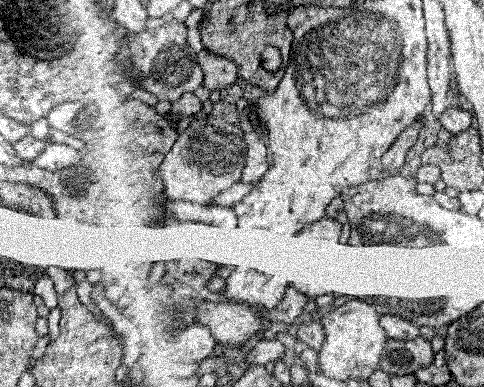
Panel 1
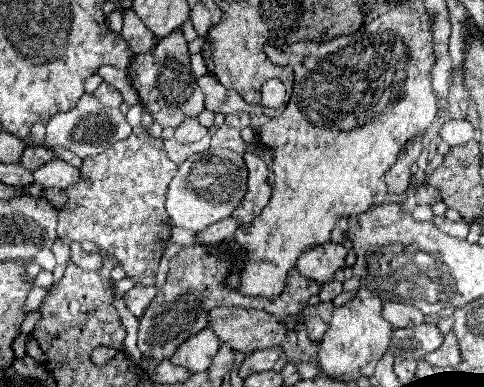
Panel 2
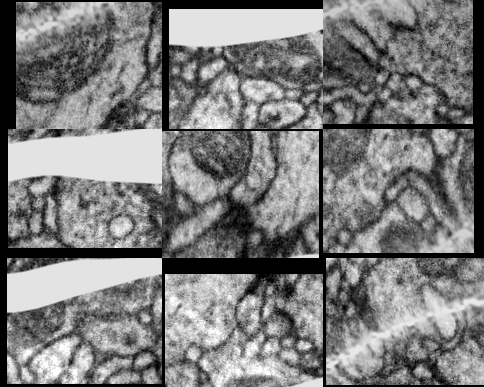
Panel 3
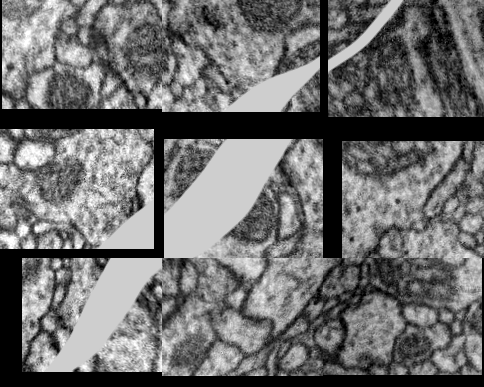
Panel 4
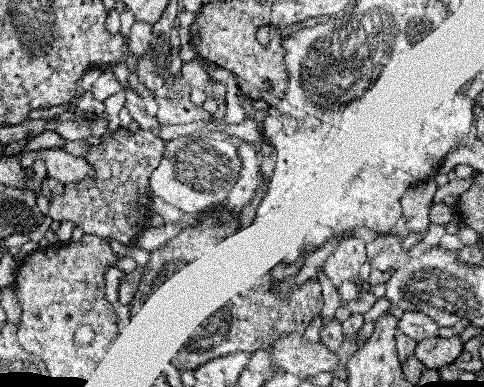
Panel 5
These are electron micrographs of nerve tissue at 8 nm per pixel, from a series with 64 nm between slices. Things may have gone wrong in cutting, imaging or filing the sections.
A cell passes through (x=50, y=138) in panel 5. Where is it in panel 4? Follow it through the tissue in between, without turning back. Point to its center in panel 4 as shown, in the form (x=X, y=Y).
(x=0, y=150)

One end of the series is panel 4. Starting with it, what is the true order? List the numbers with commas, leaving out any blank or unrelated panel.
4, 1, 2, 3, 5

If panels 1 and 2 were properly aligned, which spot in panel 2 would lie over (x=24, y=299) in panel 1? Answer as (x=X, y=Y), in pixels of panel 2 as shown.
(x=23, y=264)

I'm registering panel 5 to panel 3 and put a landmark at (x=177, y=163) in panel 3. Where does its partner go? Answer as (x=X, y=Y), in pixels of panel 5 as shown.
(x=157, y=181)

